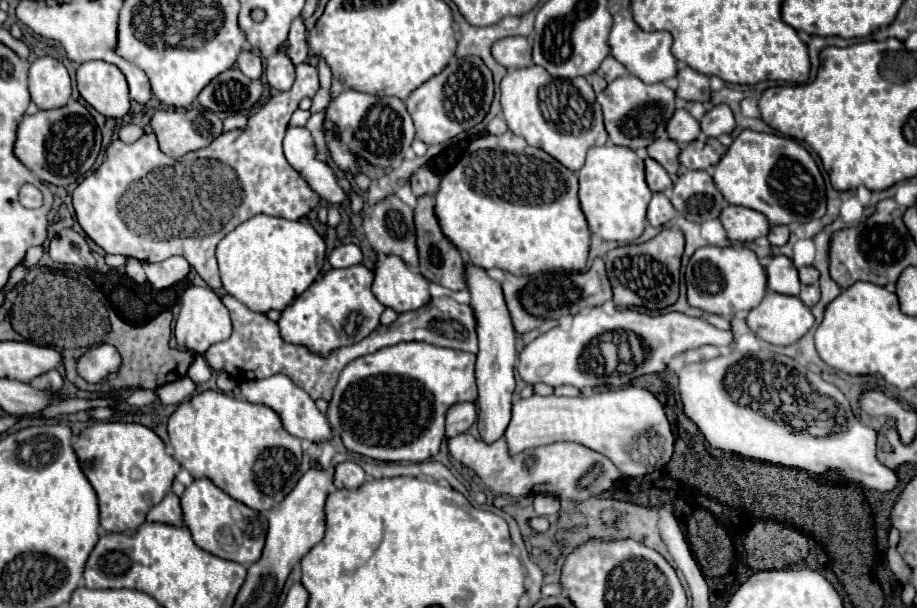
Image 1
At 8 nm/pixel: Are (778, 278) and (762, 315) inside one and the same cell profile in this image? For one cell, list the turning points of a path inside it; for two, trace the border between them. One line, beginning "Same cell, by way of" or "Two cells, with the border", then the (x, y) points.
Two cells, with the border (769, 290), (778, 292), (779, 294), (786, 294), (789, 296), (799, 297)

